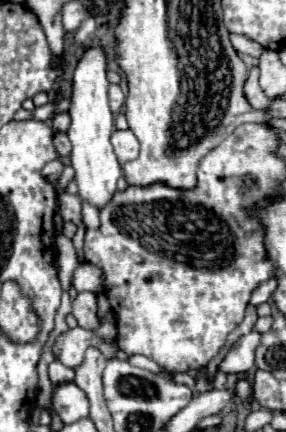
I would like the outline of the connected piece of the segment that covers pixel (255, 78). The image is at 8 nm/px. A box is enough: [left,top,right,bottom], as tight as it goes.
[244,67,270,110]

